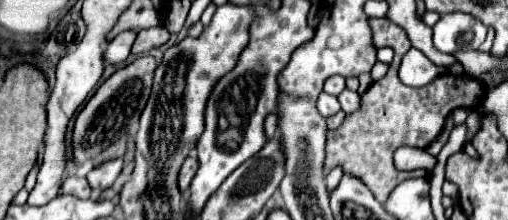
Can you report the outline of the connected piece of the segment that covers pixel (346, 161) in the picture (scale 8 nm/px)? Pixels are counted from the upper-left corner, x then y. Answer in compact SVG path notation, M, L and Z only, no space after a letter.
M371 18L371 30L373 30L373 40L377 48L391 46L395 50L395 58L391 62L389 72L385 78L377 80L371 84L371 88L363 94L361 110L347 116L343 126L339 130L329 130L327 138L327 172L335 166L341 164L345 172L351 172L359 176L367 188L373 192L373 196L383 202L391 194L391 190L407 180L407 178L417 178L417 176L427 176L428 170L413 170L413 172L399 172L393 166L393 152L399 146L411 146L425 150L435 136L441 132L447 114L459 106L475 106L483 98L483 86L479 84L477 78L469 74L443 74L437 80L433 80L427 86L421 88L411 88L405 86L399 76L399 64L403 54L411 48L411 42L403 28L393 24L387 18Z

